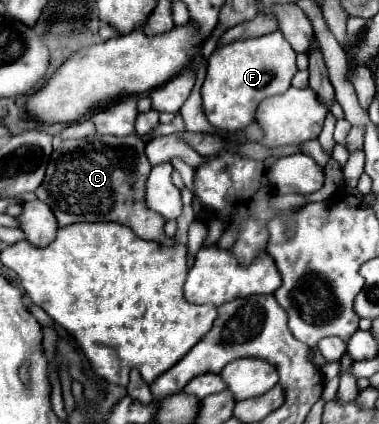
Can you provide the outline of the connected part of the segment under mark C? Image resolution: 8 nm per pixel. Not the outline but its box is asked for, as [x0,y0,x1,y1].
[35,134,175,244]

